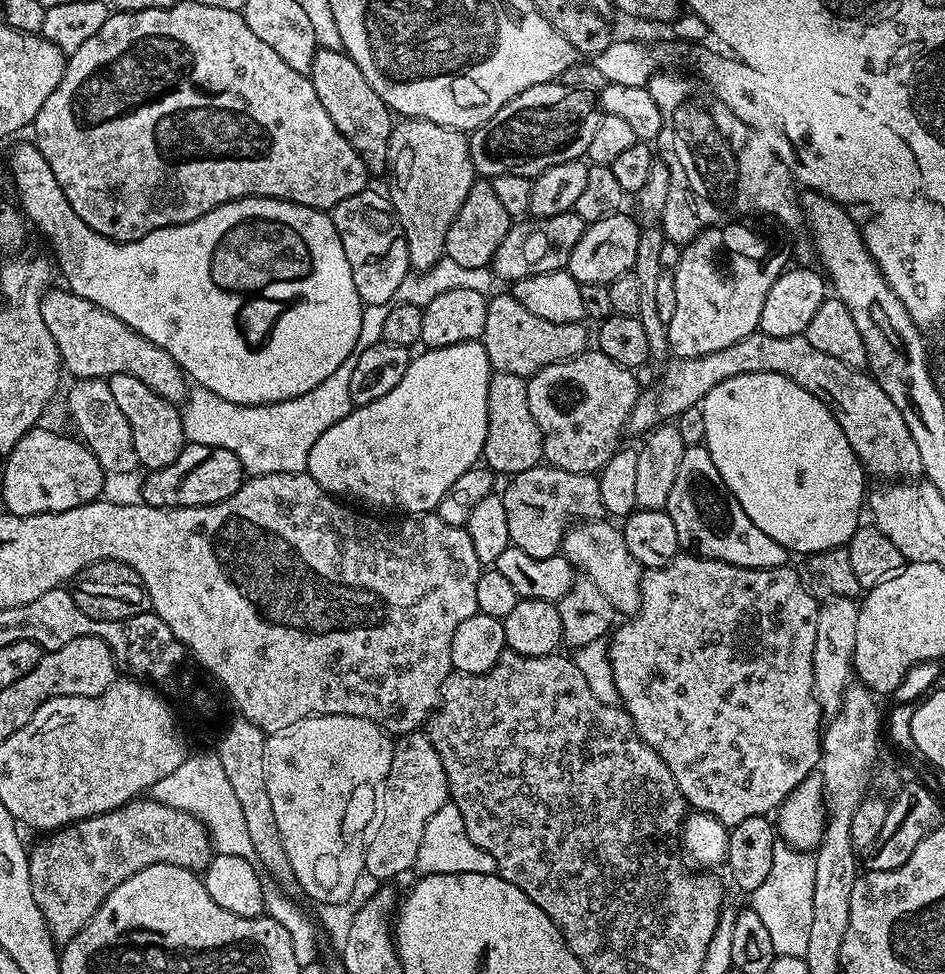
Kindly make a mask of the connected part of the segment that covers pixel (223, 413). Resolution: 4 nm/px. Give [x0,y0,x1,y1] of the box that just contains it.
[181,303,391,476]

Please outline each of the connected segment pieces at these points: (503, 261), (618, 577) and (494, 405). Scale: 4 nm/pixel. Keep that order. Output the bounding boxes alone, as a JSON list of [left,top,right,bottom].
[[490,210,585,282],[562,519,642,613],[483,374,544,478]]

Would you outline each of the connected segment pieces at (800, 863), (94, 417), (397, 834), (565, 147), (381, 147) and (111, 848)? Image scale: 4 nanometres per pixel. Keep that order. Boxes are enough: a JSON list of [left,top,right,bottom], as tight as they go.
[[750,842,815,956],[67,379,140,477],[364,734,447,882],[468,82,601,178],[310,48,394,173],[28,798,214,946]]

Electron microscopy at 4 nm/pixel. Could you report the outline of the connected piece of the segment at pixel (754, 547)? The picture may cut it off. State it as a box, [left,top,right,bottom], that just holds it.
[666,446,789,568]

